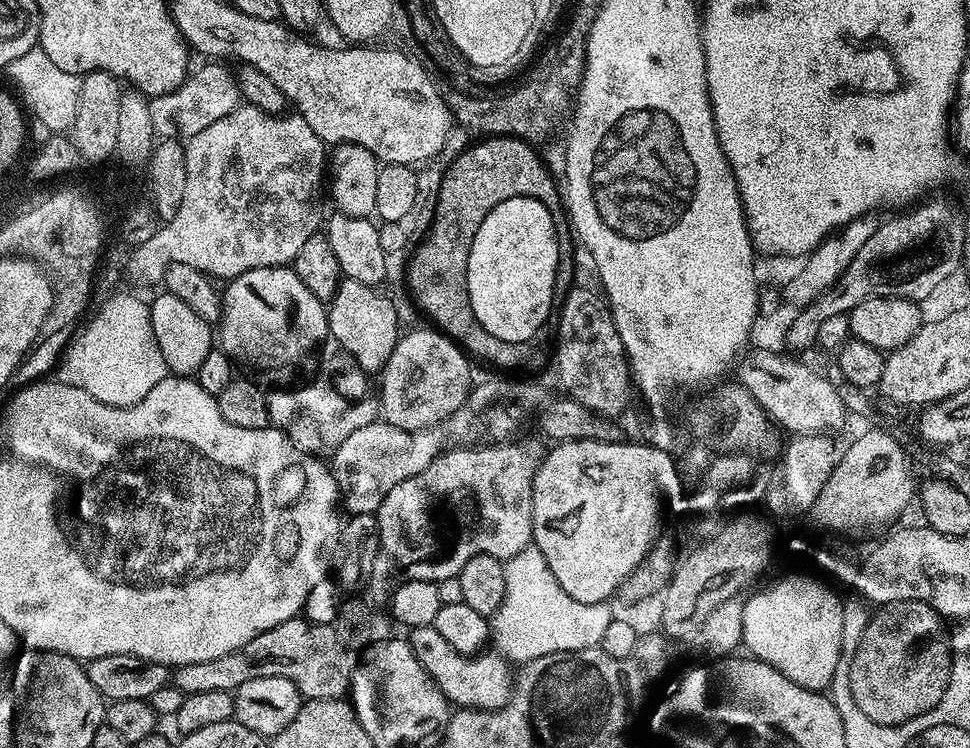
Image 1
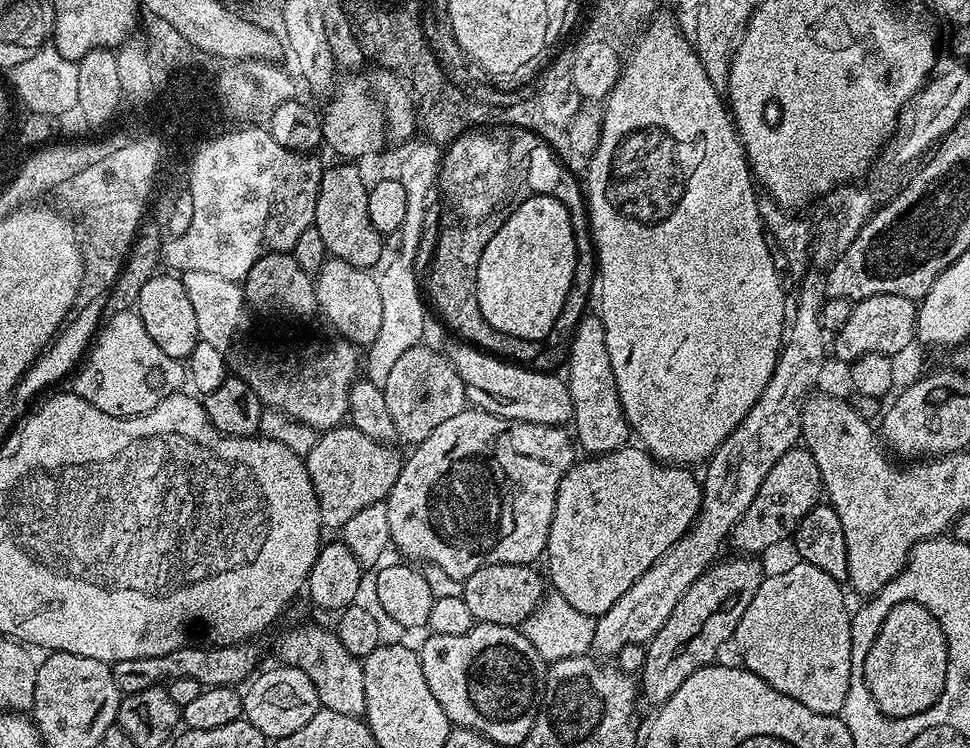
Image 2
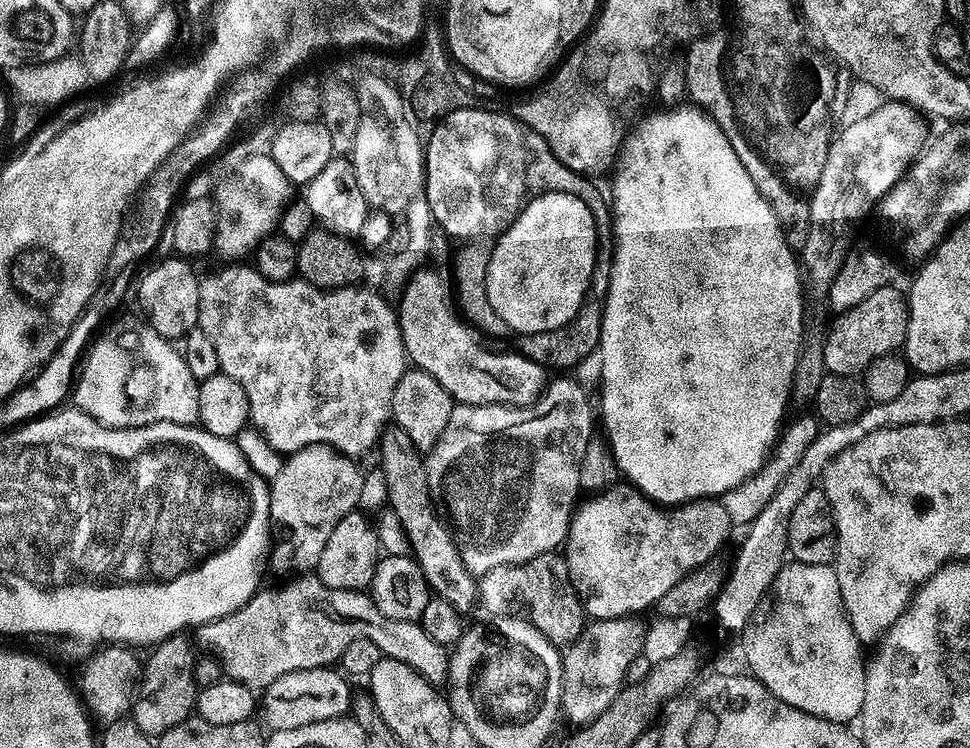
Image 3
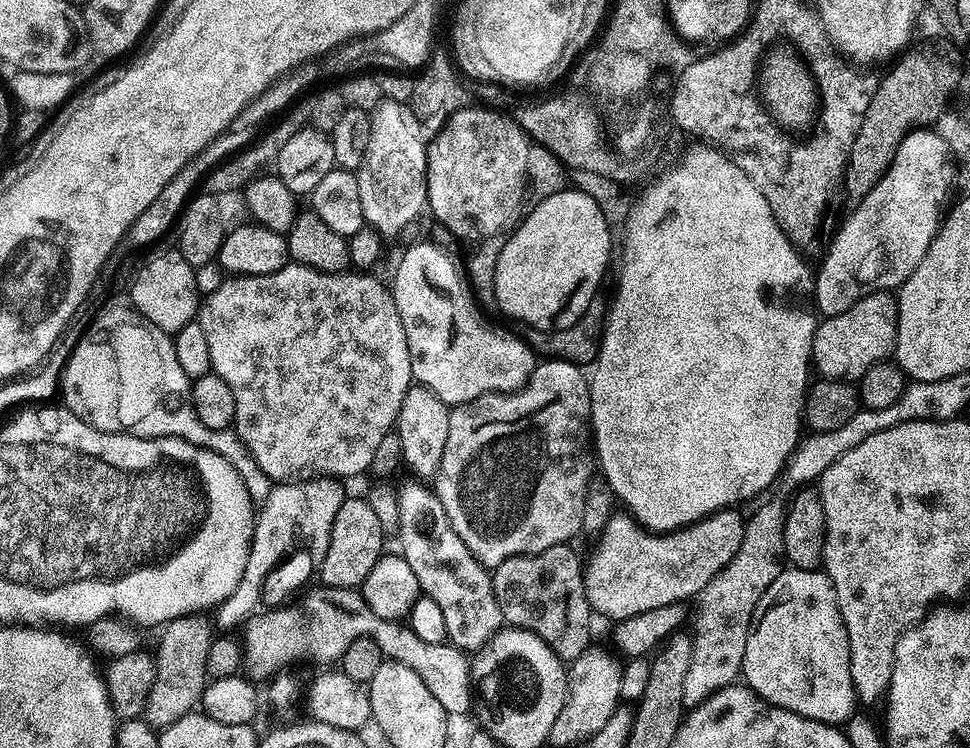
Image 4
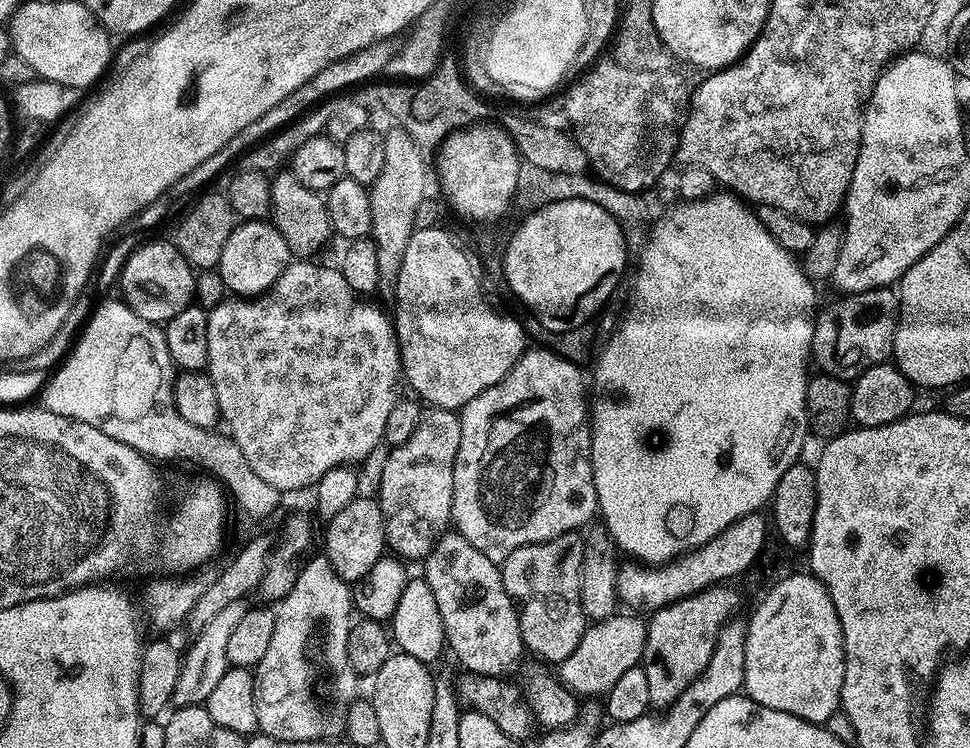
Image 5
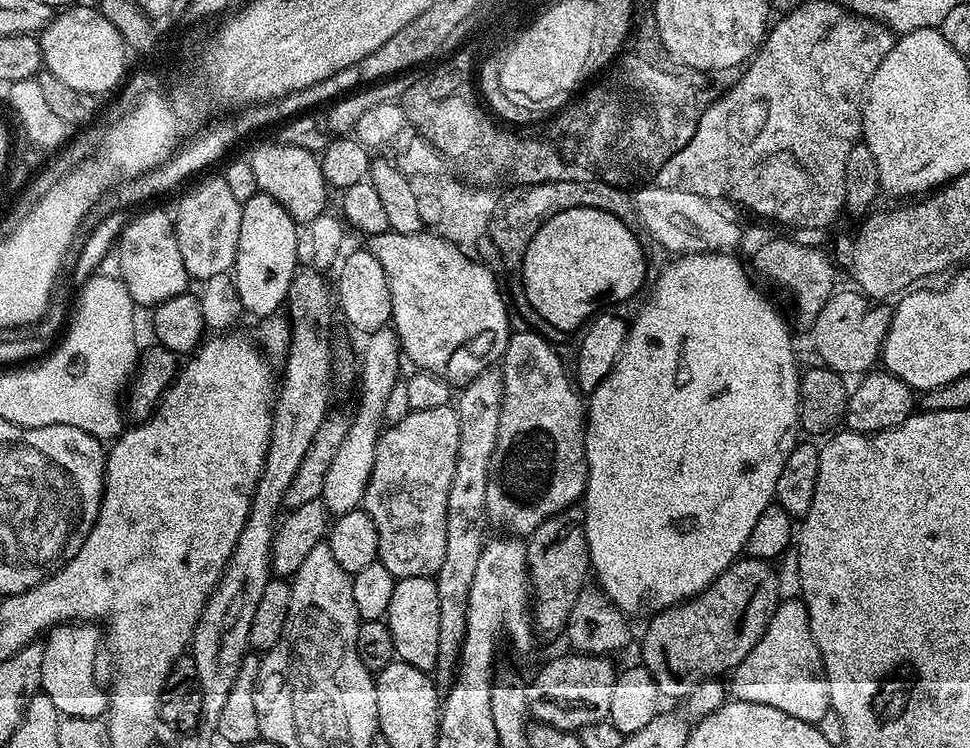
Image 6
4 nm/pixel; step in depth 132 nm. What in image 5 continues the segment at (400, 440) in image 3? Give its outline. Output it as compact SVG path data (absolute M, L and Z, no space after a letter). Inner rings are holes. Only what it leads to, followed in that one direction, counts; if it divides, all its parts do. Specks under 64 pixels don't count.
M445 534L432 548L422 567L422 578L430 590L434 590L434 602L438 602L438 614L442 614L447 647L465 668L463 671L474 676L507 677L507 672L515 670L526 649L520 614L510 594L506 594L500 564L486 558L482 550L474 550L466 538Z

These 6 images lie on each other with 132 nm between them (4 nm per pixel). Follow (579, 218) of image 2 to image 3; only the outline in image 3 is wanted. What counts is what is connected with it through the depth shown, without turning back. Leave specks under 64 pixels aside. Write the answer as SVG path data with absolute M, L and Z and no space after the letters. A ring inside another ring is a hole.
M538 133L530 136L530 148L534 152L534 156L532 156L534 160L532 160L530 168L540 170L540 172L536 172L538 178L534 180L534 182L538 182L536 188L546 188L546 184L548 184L548 186L552 186L552 192L565 192L566 194L574 194L574 198L582 198L582 202L586 202L586 207L589 208L590 214L594 214L594 222L596 223L596 261L592 271L592 281L576 317L565 328L559 328L553 332L539 332L538 334L521 335L519 337L520 346L518 346L518 352L521 355L529 359L530 362L537 363L538 366L545 370L553 368L556 374L564 374L567 373L564 372L567 368L578 367L591 352L593 355L600 347L604 303L610 290L612 255L616 249L616 237L612 234L612 210L605 189L603 192L596 185L599 183L595 179L583 176L580 172L570 170L570 166L558 162L558 158L554 158L550 146L546 146L546 142Z

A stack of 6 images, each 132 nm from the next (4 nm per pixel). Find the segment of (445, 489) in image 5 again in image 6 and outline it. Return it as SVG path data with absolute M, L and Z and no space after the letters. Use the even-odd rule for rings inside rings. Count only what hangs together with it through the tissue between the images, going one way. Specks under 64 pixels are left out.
M438 406L434 410L410 411L406 418L389 423L380 433L374 454L374 470L370 474L370 482L364 491L362 507L370 514L374 526L378 530L378 560L397 578L414 578L415 576L435 577L436 571L442 566L442 558L446 558L446 502L450 498L450 482L454 482L454 462L458 458L458 414L455 407Z

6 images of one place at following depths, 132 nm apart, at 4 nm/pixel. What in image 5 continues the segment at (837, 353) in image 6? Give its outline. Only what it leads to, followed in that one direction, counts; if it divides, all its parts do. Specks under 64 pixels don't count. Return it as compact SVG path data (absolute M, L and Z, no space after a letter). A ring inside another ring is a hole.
M891 287L871 288L865 292L844 294L833 304L819 309L811 355L820 363L821 373L840 380L855 381L870 366L885 363L892 356L896 322L900 319L900 298Z

